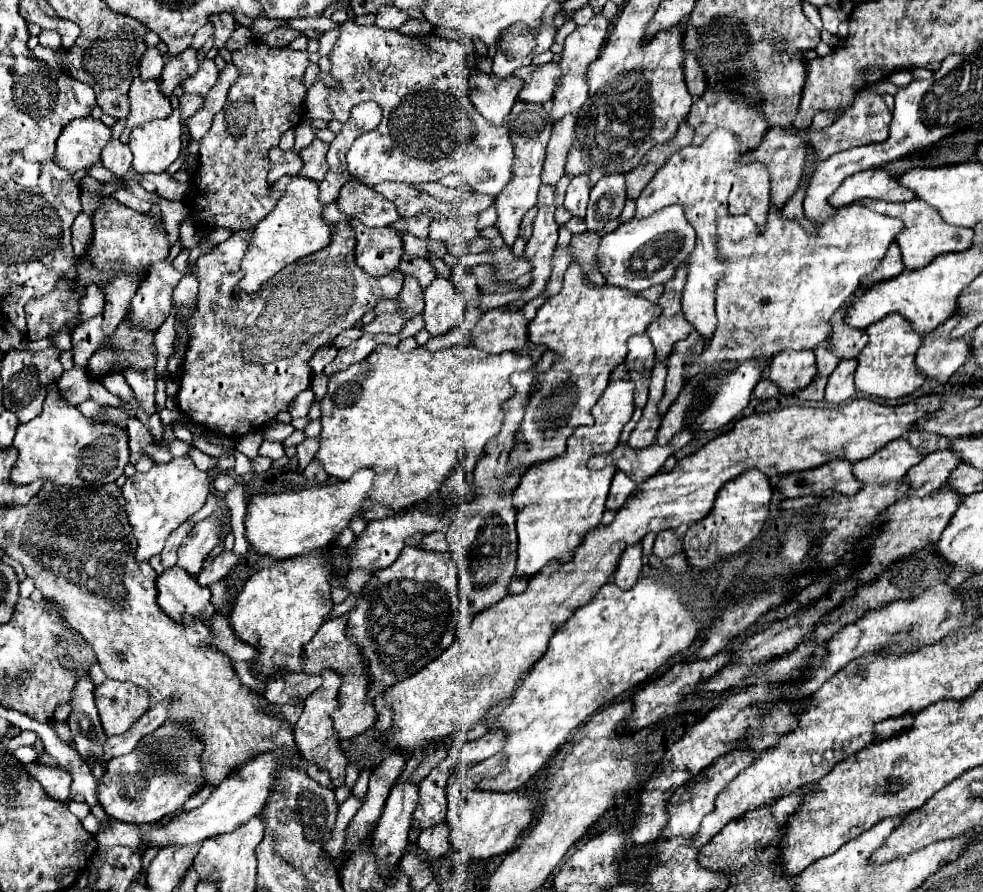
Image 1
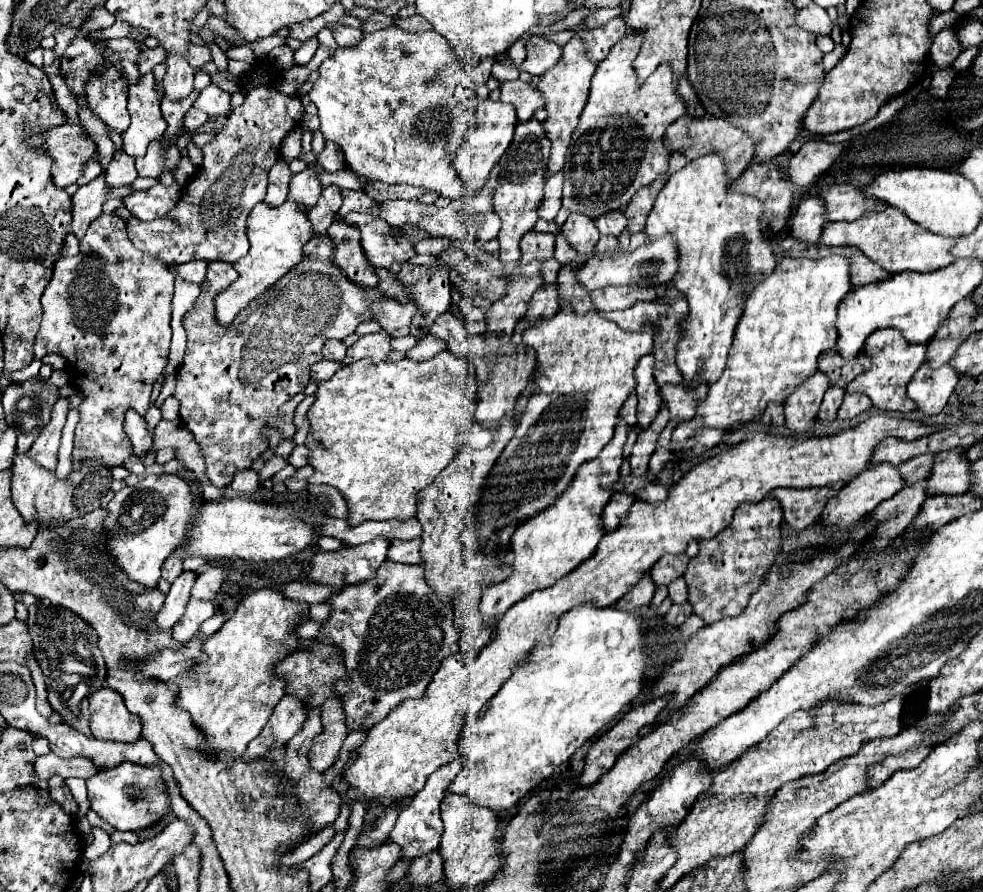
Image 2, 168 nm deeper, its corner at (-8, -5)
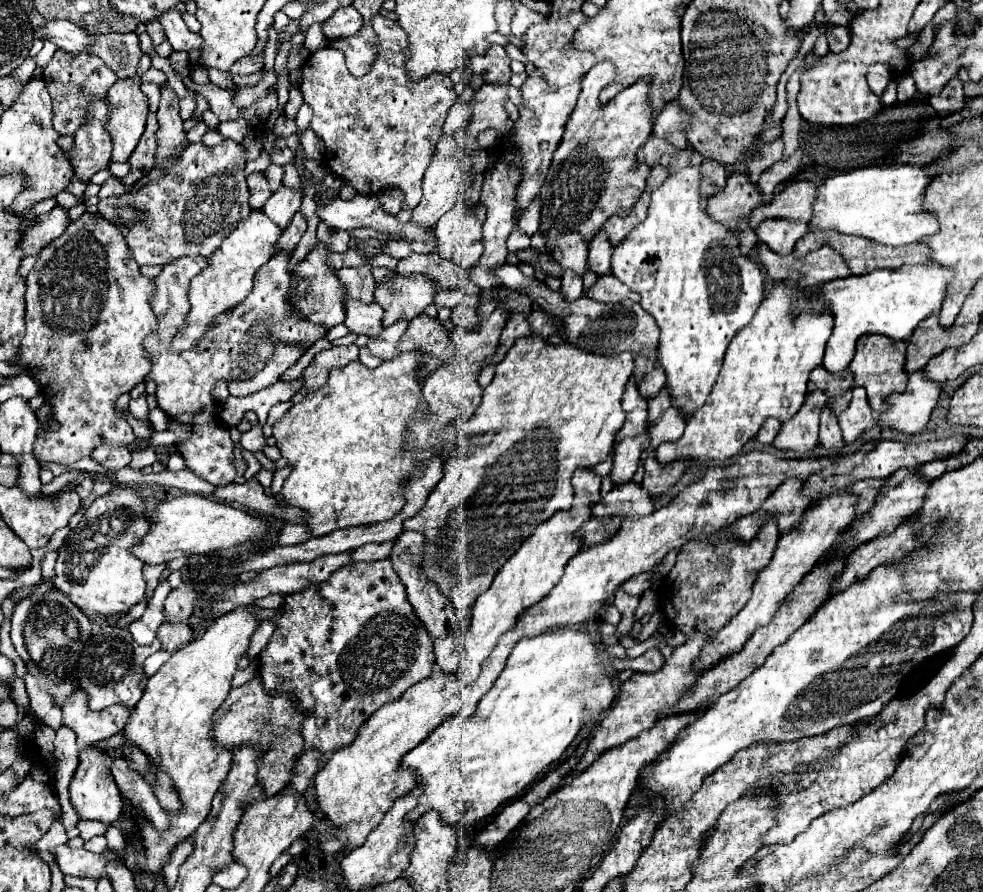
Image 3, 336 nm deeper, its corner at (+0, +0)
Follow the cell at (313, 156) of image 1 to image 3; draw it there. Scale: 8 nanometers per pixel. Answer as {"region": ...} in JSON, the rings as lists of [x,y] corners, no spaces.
{"region":[[[280,186],[272,198],[264,204],[262,212],[280,228],[286,228],[292,220],[292,216],[300,210],[300,202],[302,202],[302,192],[296,188],[288,188],[288,186]]]}

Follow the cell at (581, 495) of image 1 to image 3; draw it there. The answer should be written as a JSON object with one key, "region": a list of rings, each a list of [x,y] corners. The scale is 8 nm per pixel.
{"region":[[[578,468],[574,478],[572,478],[572,486],[574,486],[574,508],[578,516],[574,514],[574,508],[570,510],[560,510],[556,512],[552,518],[544,520],[530,538],[524,540],[524,544],[518,548],[518,554],[510,556],[508,562],[496,572],[490,588],[486,592],[482,592],[474,606],[472,606],[472,622],[464,630],[466,636],[466,646],[464,646],[464,658],[462,664],[458,668],[458,678],[462,682],[472,682],[478,678],[480,674],[480,664],[482,660],[486,660],[490,656],[490,652],[494,650],[498,638],[512,628],[516,616],[536,604],[540,598],[544,598],[560,580],[560,576],[564,574],[564,566],[568,564],[568,560],[582,548],[582,538],[576,536],[582,520],[590,514],[590,506],[594,506],[600,500],[600,476],[592,470],[592,468]]]}

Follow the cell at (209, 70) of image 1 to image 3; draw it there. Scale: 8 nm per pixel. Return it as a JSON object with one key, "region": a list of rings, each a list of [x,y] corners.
{"region":[[[204,84],[198,88],[198,92],[208,100],[210,110],[220,120],[236,120],[238,118],[238,108],[232,104],[234,90],[224,90],[216,84]]]}

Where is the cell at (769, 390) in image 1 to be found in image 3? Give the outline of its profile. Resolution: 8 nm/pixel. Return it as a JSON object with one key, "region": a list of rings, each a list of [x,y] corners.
{"region":[[[768,418],[768,420],[762,424],[762,428],[760,428],[760,432],[756,434],[756,438],[758,438],[762,444],[772,444],[776,432],[780,430],[780,424],[782,424],[782,422],[776,420],[776,418]]]}

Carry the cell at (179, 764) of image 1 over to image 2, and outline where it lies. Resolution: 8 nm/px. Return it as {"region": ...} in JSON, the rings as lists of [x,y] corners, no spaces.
{"region":[[[120,763],[118,767],[100,769],[100,773],[86,779],[88,801],[94,813],[108,821],[118,831],[138,831],[154,821],[160,821],[168,811],[168,799],[156,799],[164,791],[160,769],[142,767],[136,763]]]}

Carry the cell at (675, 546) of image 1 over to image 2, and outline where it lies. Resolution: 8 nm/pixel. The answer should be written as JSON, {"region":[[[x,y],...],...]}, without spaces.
{"region":[[[666,557],[662,561],[658,561],[652,569],[650,569],[650,577],[656,585],[668,585],[674,577],[680,577],[680,567],[678,563],[684,561],[684,559],[678,559],[678,557]]]}

